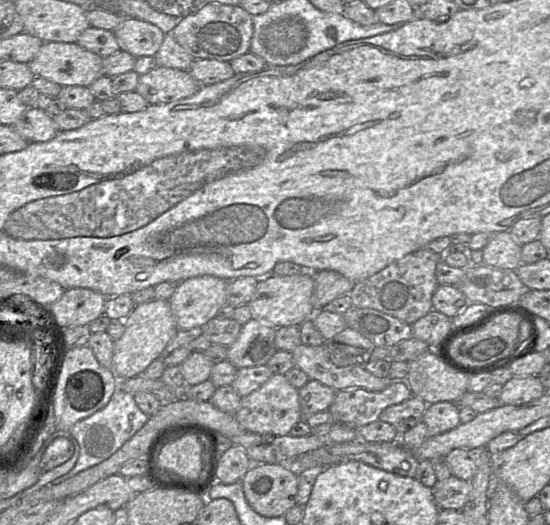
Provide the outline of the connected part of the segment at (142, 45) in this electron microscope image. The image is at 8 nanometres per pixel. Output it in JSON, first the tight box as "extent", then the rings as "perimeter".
{"extent":[114,18,165,58],"perimeter":[[[124,18],[114,34],[120,46],[136,58],[154,56],[165,38],[165,33],[156,25],[135,18]]]}

